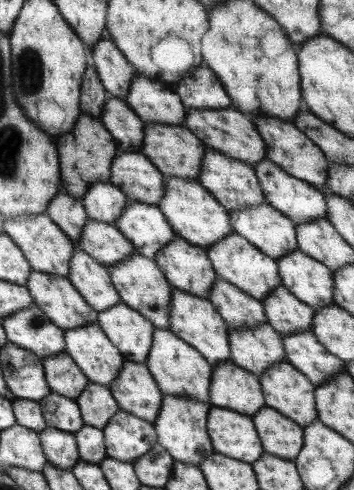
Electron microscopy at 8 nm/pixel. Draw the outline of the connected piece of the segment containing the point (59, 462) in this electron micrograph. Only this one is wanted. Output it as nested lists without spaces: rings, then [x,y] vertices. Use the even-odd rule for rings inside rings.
[[[46,426],[43,431],[38,432],[38,436],[46,463],[50,463],[61,471],[70,471],[78,462],[74,434]]]

